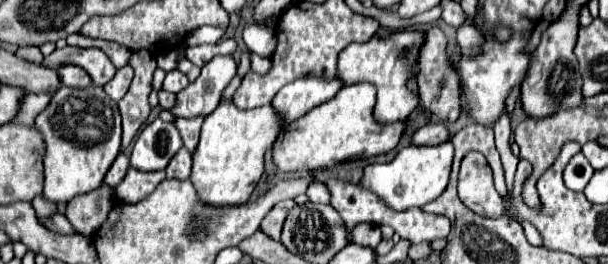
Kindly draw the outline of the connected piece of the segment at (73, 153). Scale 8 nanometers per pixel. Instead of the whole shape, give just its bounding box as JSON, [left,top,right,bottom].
[35,85,121,205]

